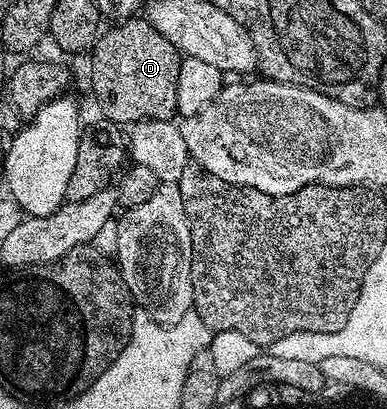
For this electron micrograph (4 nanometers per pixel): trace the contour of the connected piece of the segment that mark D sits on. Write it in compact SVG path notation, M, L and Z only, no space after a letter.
M132 16L120 21L112 30L104 29L89 51L91 58L91 90L95 93L95 102L104 119L120 124L144 122L146 118L171 120L177 114L177 72L181 55L179 49L143 16Z

